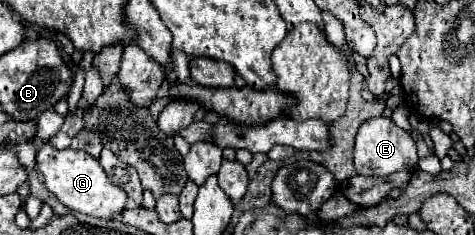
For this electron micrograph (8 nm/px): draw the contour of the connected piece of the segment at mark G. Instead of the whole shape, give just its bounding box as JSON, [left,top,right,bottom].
[36,142,126,218]

